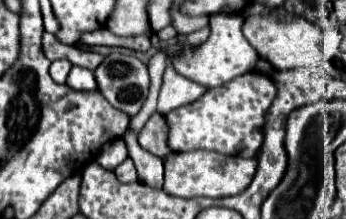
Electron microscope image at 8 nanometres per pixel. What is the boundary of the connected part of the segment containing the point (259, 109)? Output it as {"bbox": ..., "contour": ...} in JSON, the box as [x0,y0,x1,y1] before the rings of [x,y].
{"bbox":[168,71,276,157],"contour":[[[256,71],[244,73],[222,85],[222,89],[208,89],[198,101],[178,107],[168,113],[170,137],[168,145],[172,151],[194,151],[194,149],[210,149],[226,155],[246,155],[254,157],[264,141],[264,117],[274,101],[276,87],[268,75],[260,75]]]}

